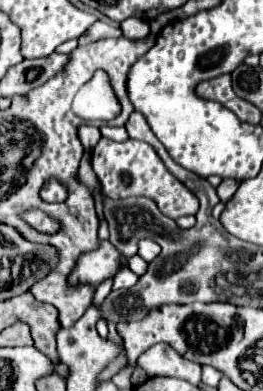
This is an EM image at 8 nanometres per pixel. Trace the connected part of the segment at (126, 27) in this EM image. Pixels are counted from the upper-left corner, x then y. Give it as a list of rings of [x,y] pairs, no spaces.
[[[126,18],[120,24],[120,28],[122,28],[124,36],[132,38],[132,40],[140,40],[140,38],[150,34],[150,24],[146,20],[140,20],[140,18]]]

